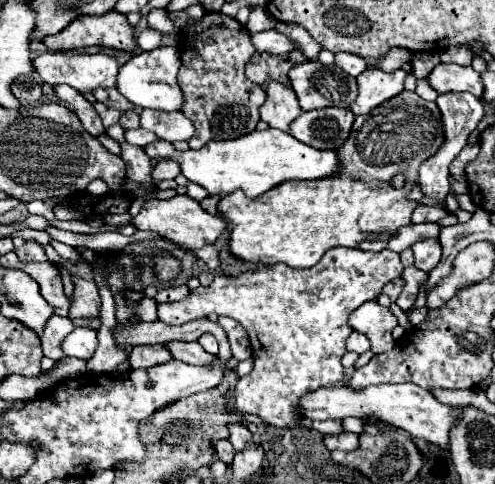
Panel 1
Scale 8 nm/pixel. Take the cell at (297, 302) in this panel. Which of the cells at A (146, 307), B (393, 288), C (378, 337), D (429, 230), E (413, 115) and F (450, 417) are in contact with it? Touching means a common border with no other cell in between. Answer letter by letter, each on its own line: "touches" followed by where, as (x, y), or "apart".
A: touches (157, 312)
B: touches (389, 280)
C: touches (354, 310)
D: touches (392, 250)
E: touches (321, 257)
F: touches (307, 393)

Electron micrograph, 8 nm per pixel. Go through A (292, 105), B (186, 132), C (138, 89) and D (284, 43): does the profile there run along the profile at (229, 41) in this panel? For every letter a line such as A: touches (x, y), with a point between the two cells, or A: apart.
A: touches (262, 104)
B: touches (189, 120)
C: touches (176, 76)
D: touches (252, 42)

